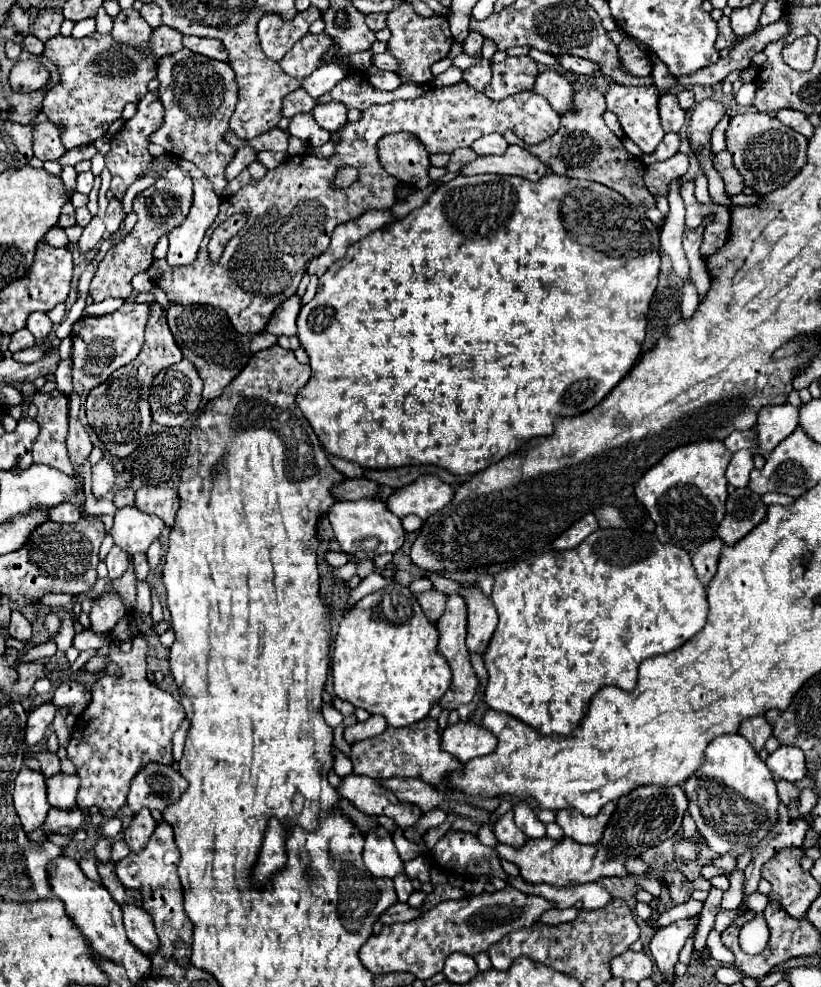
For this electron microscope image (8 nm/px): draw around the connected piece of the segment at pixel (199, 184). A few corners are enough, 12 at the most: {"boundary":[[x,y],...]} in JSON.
{"boundary":[[179,160],[195,184],[189,216],[173,228],[167,262],[193,264],[219,212],[221,198],[191,162]]}

